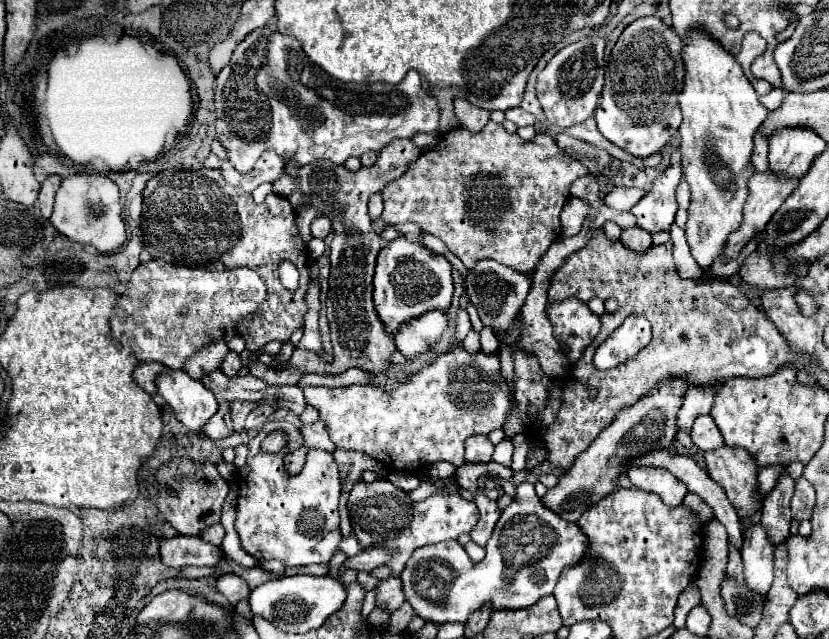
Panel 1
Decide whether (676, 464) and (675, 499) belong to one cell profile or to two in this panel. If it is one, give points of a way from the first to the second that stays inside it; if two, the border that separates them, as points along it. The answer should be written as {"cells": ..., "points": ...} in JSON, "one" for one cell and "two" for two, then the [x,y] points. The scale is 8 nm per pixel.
{"cells":"two","points":[[627,468],[649,466],[669,470],[675,477],[678,477],[678,480],[684,482],[690,492]]}

